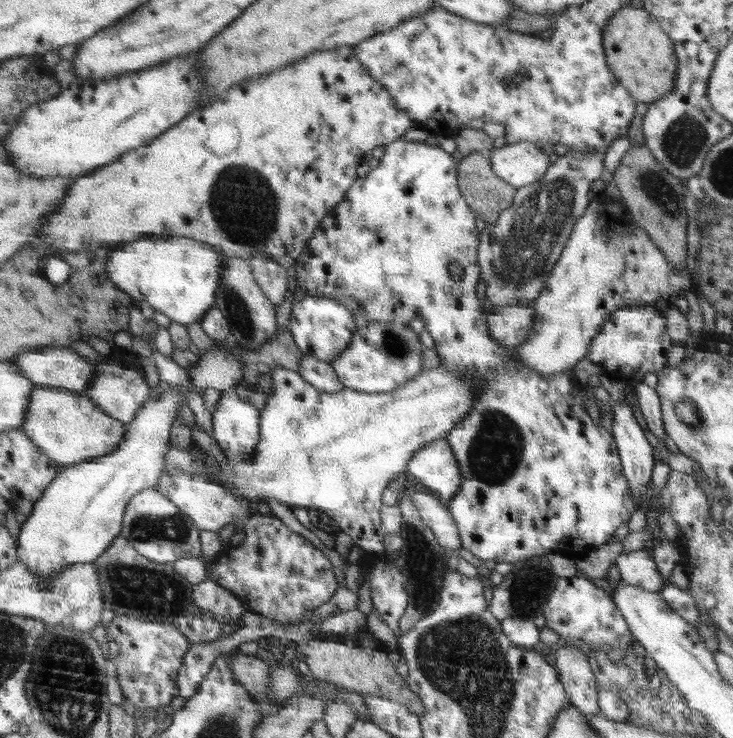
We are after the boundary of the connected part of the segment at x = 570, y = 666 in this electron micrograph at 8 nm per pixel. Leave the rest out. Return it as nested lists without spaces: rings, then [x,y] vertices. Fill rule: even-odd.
[[[560,644],[550,650],[560,680],[567,688],[572,705],[584,715],[599,713],[596,685],[587,656],[576,646]]]

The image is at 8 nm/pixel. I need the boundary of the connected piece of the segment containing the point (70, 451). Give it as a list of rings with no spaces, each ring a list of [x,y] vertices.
[[[37,386],[22,429],[32,437],[36,447],[55,460],[60,467],[86,462],[114,451],[124,444],[128,423],[108,416],[84,392]]]

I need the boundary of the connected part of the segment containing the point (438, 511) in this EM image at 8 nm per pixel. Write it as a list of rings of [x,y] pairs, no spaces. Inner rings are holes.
[[[411,490],[409,495],[419,510],[422,520],[431,527],[438,544],[445,550],[454,552],[460,550],[459,530],[447,509],[447,504],[443,505],[438,496],[427,490],[423,493]]]

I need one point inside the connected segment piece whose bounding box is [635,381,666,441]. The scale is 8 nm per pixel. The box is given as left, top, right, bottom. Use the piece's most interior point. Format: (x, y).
(649, 402)

